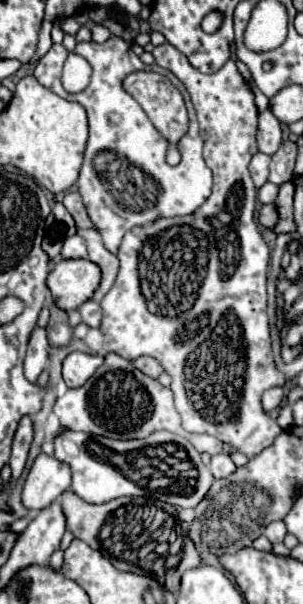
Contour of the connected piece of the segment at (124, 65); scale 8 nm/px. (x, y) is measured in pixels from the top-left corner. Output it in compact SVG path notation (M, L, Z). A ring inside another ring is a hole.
M110 37L104 43L88 41L78 43L76 53L82 55L94 69L90 85L82 93L68 93L62 87L60 75L64 59L68 57L68 51L64 45L52 45L50 51L36 63L34 77L48 87L50 91L58 93L60 97L68 101L78 101L86 113L90 123L90 139L84 153L84 165L80 169L78 177L78 193L84 199L84 205L88 209L88 215L94 223L94 227L100 231L104 245L110 253L118 251L118 245L126 231L130 231L136 225L152 223L158 217L176 217L176 215L190 215L194 213L212 191L212 171L204 163L202 157L202 137L198 131L198 121L194 107L190 103L186 87L180 83L180 79L170 73L168 69L162 69L160 65L144 65L140 57L132 51L132 43L122 41L122 37ZM132 71L156 71L168 77L182 93L184 103L188 107L190 127L184 137L178 141L178 151L182 155L180 163L176 167L170 167L166 163L166 151L168 141L158 133L158 129L150 123L140 103L130 97L122 89L122 77ZM136 173L146 173L150 179L150 185L146 179L134 179Z

